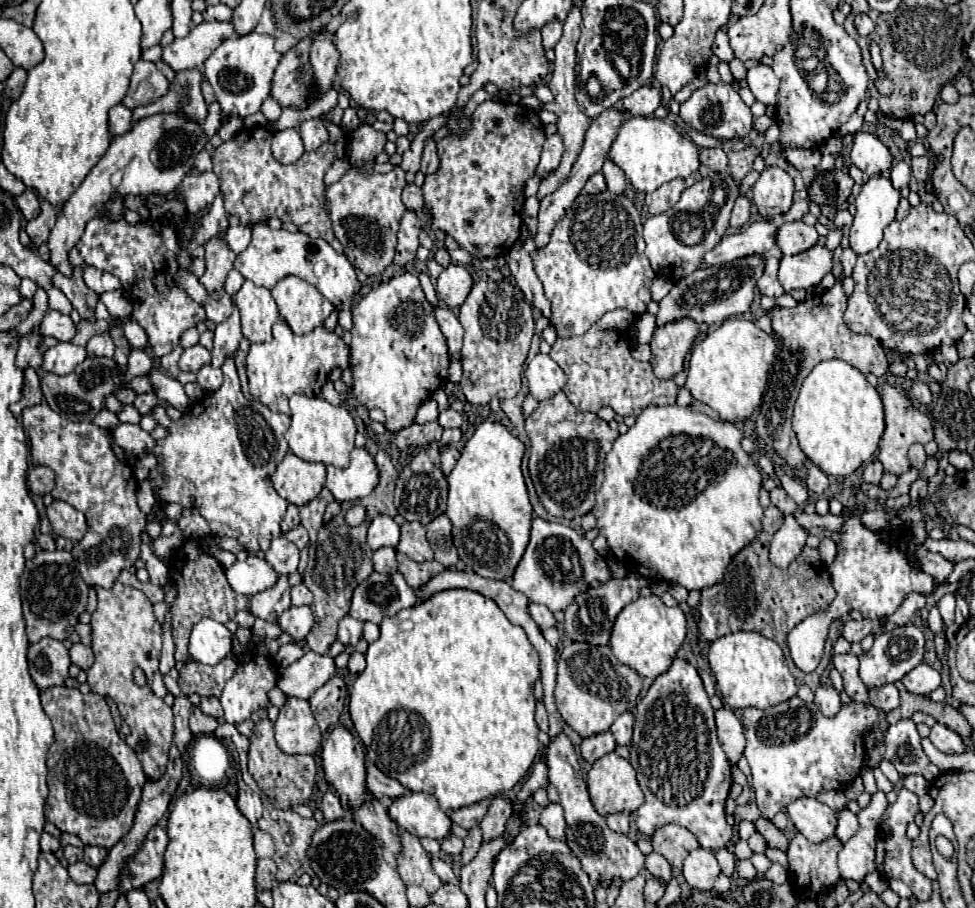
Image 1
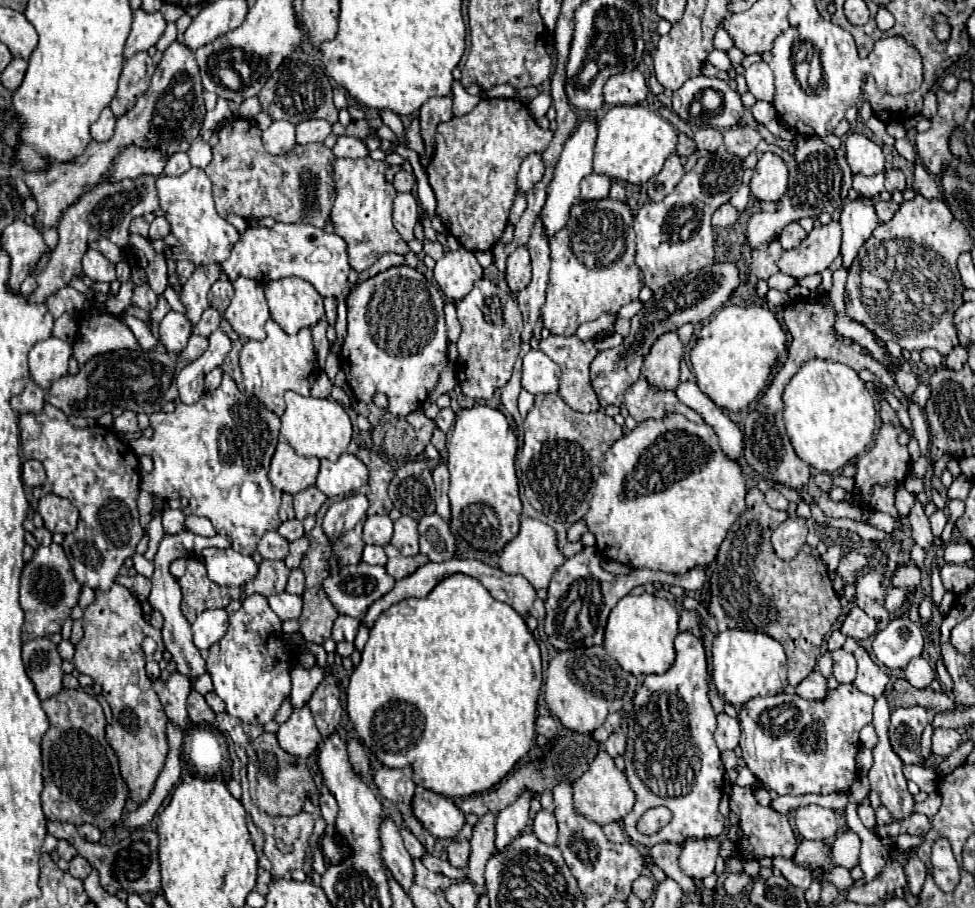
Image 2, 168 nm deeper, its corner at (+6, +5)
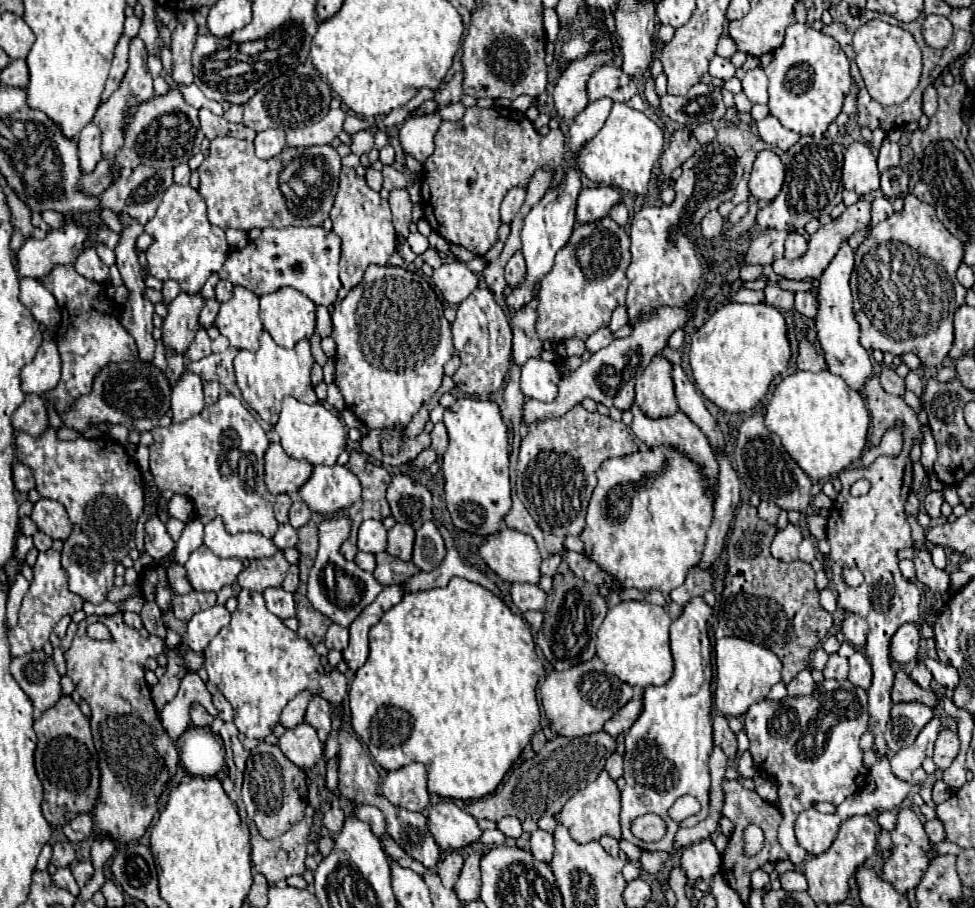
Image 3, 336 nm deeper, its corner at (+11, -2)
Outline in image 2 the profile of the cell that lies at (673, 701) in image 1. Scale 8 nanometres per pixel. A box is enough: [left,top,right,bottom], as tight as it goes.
[623,632,725,848]

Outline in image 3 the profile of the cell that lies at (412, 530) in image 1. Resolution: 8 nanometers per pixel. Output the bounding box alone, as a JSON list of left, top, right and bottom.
[388,523,414,561]

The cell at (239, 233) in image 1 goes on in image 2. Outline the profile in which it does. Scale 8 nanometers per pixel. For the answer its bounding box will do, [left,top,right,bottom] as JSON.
[155,168,239,266]

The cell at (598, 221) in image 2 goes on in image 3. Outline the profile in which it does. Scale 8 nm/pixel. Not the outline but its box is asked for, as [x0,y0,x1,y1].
[536,217,630,343]

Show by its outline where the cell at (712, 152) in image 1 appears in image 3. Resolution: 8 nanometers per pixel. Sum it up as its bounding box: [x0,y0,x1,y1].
[694,123,716,145]

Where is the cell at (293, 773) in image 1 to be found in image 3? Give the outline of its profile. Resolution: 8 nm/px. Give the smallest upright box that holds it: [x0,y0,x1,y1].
[242,741,308,839]

